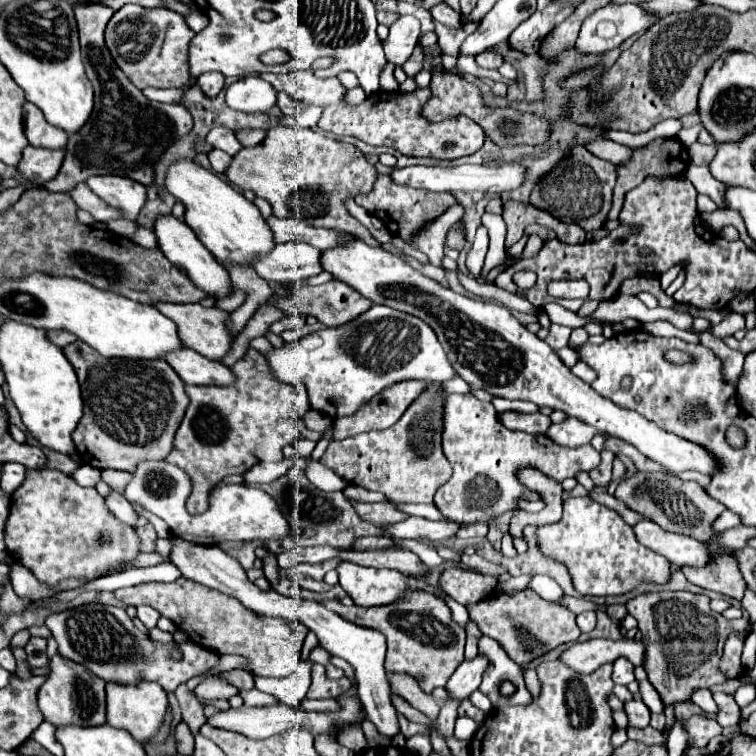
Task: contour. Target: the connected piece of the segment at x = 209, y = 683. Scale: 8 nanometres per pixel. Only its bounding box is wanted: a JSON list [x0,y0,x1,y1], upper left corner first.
[195,677,235,705]

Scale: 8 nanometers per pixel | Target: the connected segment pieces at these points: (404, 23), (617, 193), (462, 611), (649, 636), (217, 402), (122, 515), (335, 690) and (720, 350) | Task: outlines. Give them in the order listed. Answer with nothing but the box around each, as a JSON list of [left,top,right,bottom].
[[383,17,419,67],[609,139,687,219],[443,595,469,627],[627,591,749,705],[165,349,311,515],[105,491,137,527],[307,663,351,699],[699,335,745,387]]

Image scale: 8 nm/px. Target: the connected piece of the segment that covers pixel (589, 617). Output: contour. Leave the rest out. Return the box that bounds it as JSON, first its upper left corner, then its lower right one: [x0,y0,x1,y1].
[577,611,597,633]

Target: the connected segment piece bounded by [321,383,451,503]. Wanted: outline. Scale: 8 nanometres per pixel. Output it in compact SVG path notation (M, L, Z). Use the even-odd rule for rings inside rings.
M429 383L393 427L329 443L321 463L333 469L347 483L359 485L367 491L385 493L391 501L433 503L435 491L451 477L451 467L441 447L445 397L447 395L439 383ZM415 433L419 433L417 443Z

